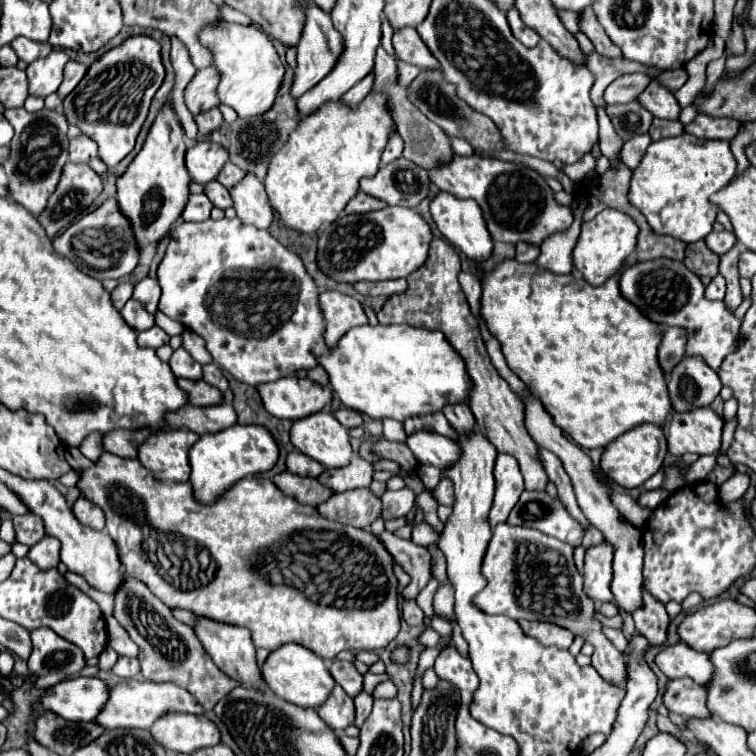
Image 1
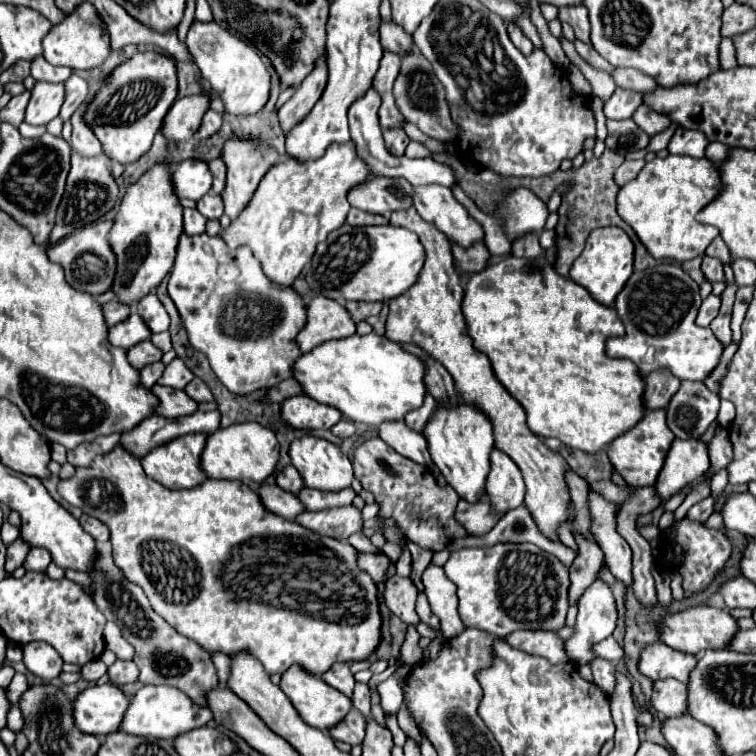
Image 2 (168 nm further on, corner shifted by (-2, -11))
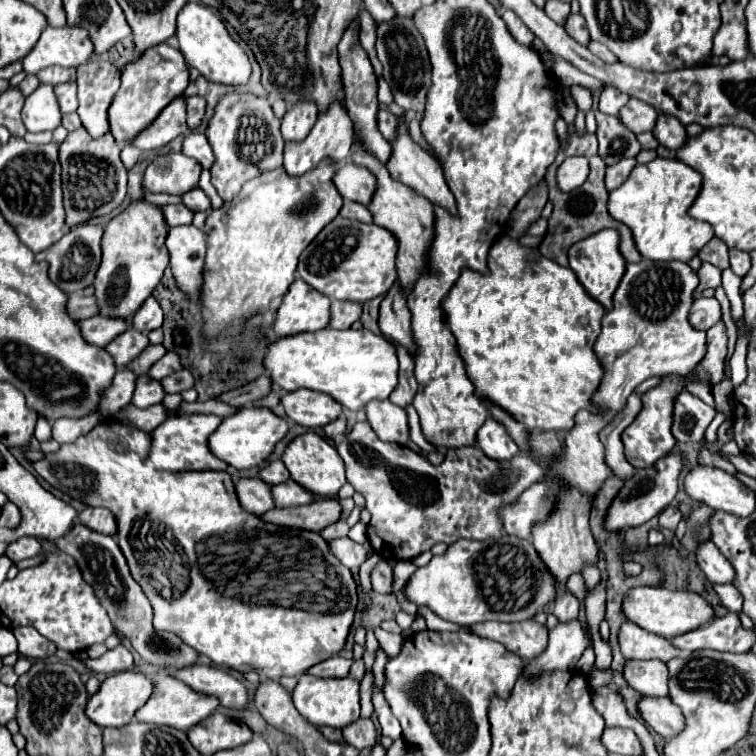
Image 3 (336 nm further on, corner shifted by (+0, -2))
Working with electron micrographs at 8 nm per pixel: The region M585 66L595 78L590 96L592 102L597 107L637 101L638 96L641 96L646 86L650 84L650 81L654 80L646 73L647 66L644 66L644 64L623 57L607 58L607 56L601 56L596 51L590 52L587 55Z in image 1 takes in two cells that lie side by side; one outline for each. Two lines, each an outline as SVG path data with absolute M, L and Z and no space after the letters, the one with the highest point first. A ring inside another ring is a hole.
M596 51L590 52L587 55L585 66L595 78L590 96L592 102L597 107L605 105L603 99L604 90L606 90L606 87L608 87L612 81L616 80L618 76L638 71L646 73L647 67L644 66L644 64L623 57L607 58L607 56L601 56Z
M644 72L625 73L606 87L603 93L605 105L627 104L637 101L638 96L654 79Z

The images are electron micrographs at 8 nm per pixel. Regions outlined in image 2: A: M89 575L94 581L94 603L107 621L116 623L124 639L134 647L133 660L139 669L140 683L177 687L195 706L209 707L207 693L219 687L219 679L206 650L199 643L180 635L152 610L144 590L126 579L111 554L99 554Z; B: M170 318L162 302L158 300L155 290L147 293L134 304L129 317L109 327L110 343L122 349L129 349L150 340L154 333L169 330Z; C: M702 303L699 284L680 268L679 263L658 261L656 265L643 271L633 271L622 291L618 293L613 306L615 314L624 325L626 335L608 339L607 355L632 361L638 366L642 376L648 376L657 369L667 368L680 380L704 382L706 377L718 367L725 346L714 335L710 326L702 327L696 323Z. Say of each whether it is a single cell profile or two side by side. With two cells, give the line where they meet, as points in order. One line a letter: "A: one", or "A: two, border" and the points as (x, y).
A: one
B: two, border (133, 309), (144, 321), (153, 333)
C: one

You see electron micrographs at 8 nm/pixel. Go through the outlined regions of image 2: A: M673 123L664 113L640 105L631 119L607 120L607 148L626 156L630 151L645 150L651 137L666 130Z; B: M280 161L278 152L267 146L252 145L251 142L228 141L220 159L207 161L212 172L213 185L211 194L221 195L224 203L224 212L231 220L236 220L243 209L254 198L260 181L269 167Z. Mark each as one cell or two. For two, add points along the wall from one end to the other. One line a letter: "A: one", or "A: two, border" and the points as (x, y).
A: two, border (631, 119), (641, 128), (650, 137)
B: two, border (220, 158), (223, 160), (226, 168), (225, 187), (221, 194)

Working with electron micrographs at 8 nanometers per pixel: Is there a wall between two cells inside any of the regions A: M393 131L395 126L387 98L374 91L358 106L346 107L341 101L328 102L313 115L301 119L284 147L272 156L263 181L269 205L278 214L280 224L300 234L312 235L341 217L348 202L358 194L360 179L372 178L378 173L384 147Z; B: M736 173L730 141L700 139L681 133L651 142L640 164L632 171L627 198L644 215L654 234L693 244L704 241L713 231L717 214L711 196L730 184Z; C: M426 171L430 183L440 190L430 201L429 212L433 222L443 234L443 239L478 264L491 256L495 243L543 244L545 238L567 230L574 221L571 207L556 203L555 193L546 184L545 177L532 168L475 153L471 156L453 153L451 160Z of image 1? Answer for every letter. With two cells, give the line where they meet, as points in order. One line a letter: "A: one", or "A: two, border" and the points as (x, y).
A: one
B: one
C: two, border (440, 191), (449, 191), (458, 197), (473, 199), (480, 209), (484, 223), (494, 243)

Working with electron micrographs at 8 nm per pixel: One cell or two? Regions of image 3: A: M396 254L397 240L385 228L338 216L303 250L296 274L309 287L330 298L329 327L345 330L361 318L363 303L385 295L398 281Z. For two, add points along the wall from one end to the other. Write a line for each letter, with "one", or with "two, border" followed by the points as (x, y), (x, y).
A: two, border (331, 301), (348, 300), (358, 301), (362, 304)

